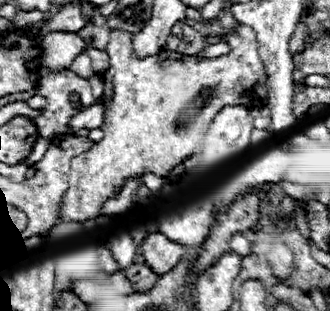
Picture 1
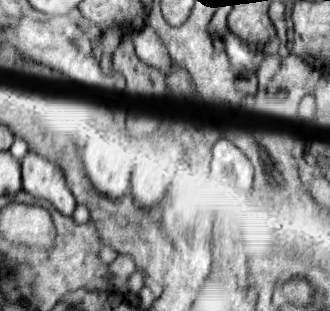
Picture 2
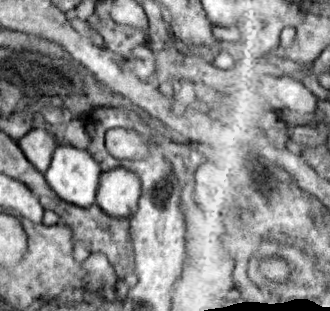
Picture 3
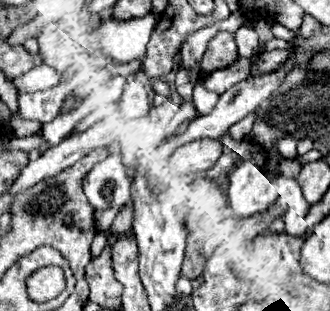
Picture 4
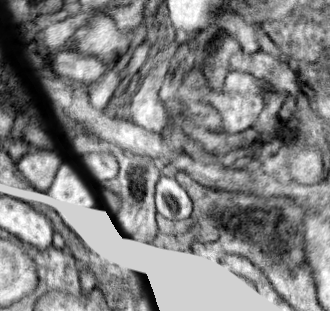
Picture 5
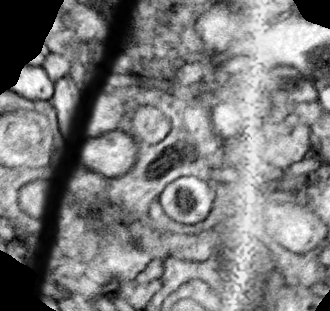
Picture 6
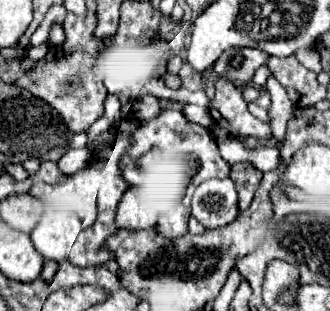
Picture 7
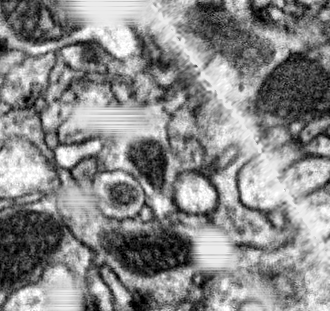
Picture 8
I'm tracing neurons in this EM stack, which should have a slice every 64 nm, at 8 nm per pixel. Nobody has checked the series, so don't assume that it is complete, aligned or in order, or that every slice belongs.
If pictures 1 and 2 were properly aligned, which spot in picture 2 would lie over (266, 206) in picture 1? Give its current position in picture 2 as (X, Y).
(116, 250)

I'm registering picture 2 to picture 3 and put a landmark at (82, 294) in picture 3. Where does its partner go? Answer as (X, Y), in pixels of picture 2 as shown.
(107, 297)

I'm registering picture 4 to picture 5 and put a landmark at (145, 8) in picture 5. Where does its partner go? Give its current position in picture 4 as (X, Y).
(175, 37)

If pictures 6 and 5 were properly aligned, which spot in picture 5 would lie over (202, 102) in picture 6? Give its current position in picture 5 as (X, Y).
(122, 117)

